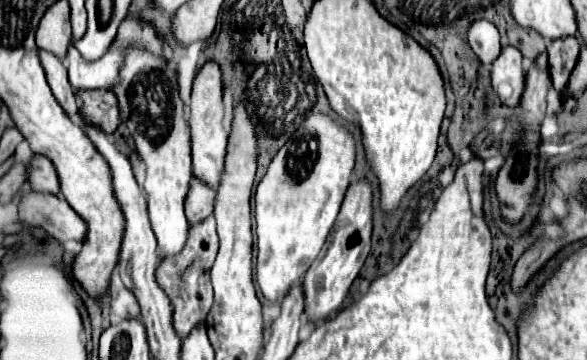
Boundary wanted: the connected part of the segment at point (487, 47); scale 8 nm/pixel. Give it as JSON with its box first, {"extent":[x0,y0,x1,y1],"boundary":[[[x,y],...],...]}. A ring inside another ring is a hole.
{"extent":[467,19,501,69],"boundary":[[[485,19],[473,21],[469,25],[467,43],[469,43],[471,51],[477,55],[477,59],[483,63],[485,69],[489,69],[489,65],[493,63],[493,57],[497,57],[497,53],[501,53],[499,31],[493,23],[489,23]]]}

